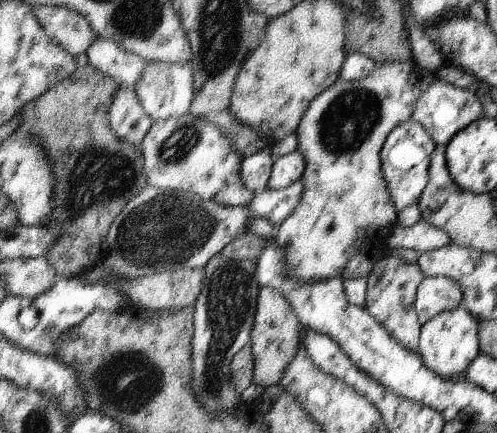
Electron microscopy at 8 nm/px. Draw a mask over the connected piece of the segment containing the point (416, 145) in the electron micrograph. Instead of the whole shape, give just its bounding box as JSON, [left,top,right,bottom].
[382,119,436,212]

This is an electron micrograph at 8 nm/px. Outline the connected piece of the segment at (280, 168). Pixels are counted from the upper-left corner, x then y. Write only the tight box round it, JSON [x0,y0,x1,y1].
[267,149,305,189]

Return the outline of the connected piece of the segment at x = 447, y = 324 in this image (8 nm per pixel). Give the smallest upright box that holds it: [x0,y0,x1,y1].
[418,305,481,379]

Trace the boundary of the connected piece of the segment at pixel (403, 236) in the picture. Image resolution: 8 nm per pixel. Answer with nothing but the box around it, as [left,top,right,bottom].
[387,220,451,255]

